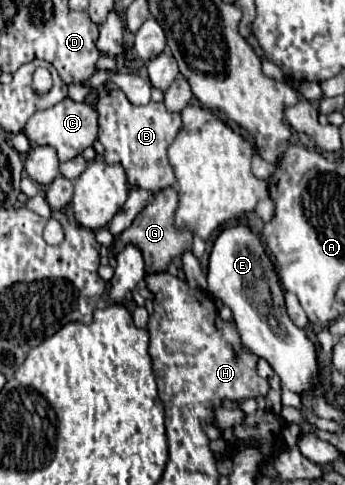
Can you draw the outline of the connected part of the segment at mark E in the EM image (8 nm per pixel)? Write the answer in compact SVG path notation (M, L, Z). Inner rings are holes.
M244 223L224 227L214 239L208 257L208 291L232 309L242 343L258 357L266 359L282 385L296 395L312 393L314 379L320 373L318 353L306 331L296 327L284 307L284 291L280 287L274 265L260 241L260 235Z

